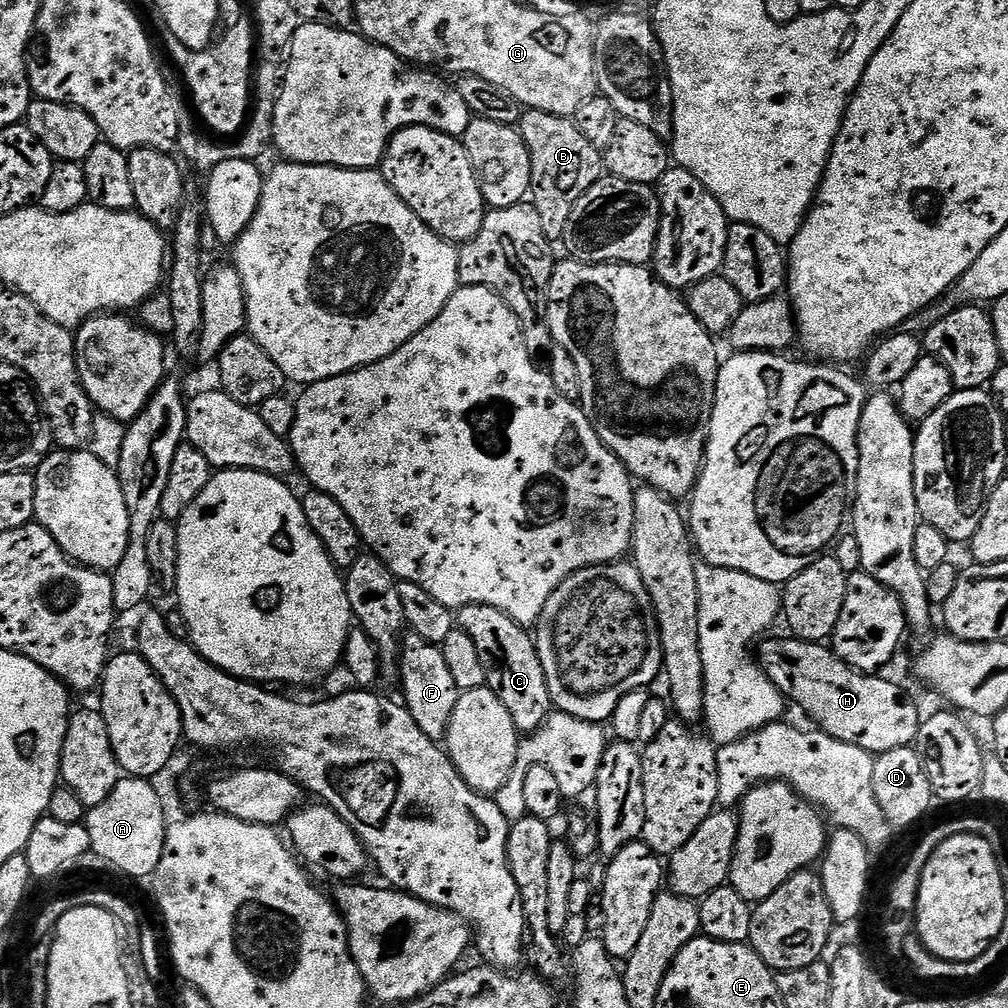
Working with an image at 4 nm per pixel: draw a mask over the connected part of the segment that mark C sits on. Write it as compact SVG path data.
M481 604L459 609L458 624L473 639L485 668L487 687L492 689L502 706L510 710L517 733L538 731L554 705L548 689L549 673L544 672L535 642L524 633L527 632L525 625L515 624L505 612Z

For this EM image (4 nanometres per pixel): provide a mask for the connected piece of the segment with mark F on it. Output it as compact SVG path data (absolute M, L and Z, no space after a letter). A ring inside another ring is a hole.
M415 634L405 635L398 648L398 676L401 679L400 688L404 691L404 707L412 715L414 722L418 722L422 734L439 741L440 735L452 724L454 706L461 693L450 674L441 645L432 644Z

